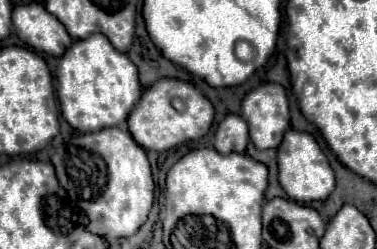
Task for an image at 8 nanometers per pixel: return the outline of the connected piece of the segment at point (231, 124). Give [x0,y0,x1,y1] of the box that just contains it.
[215,115,249,153]

